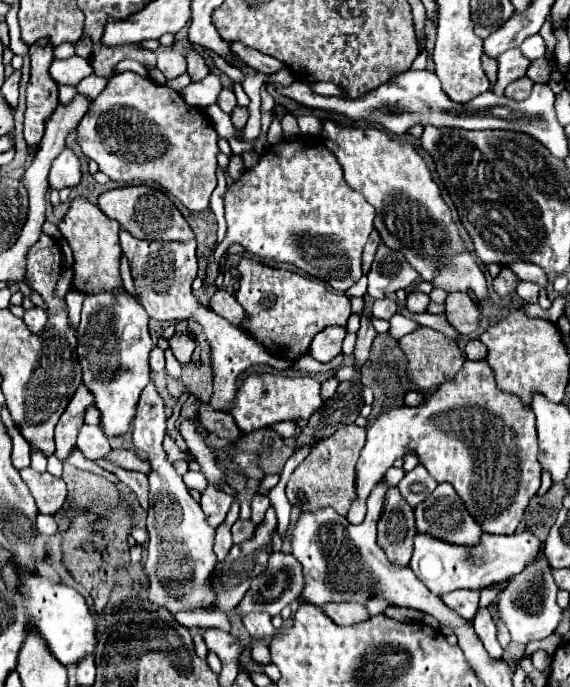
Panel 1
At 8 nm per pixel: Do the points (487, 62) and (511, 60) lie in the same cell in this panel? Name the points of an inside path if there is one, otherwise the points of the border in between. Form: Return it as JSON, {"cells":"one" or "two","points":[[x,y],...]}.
{"cells":"two","points":[[495,84],[497,83],[498,74],[498,62],[496,61],[496,58]]}

